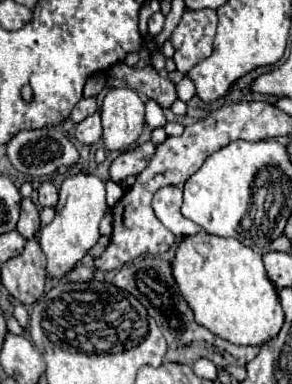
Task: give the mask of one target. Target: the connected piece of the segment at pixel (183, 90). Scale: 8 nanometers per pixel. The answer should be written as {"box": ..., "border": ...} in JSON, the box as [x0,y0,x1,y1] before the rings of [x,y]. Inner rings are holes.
{"box":[176,77,196,101],"border":[[[184,77],[178,85],[176,85],[176,93],[178,93],[178,99],[180,101],[190,101],[192,97],[194,97],[194,93],[196,93],[196,89],[194,89],[194,85],[192,85],[192,81],[188,81],[188,77]]]}

